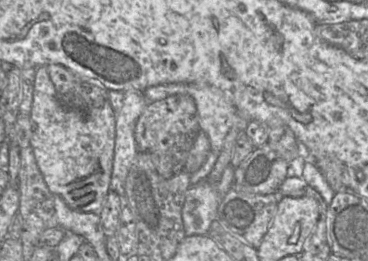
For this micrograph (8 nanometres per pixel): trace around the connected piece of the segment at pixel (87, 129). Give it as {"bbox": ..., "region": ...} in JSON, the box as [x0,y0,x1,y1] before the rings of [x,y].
{"bbox":[30,66,116,212],"region":[[[41,66],[36,68],[30,119],[32,121],[30,145],[49,190],[53,195],[61,196],[66,204],[75,211],[98,212],[110,192],[113,171],[116,113],[109,99],[101,107],[90,111],[65,107],[58,98],[47,66]]]}

